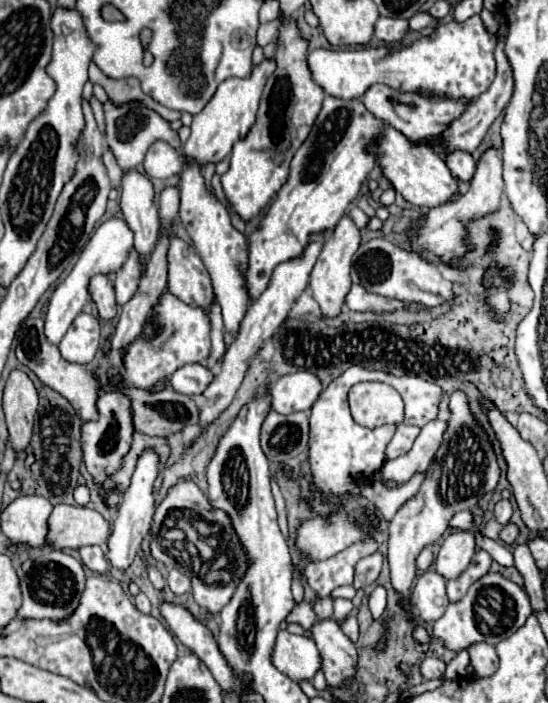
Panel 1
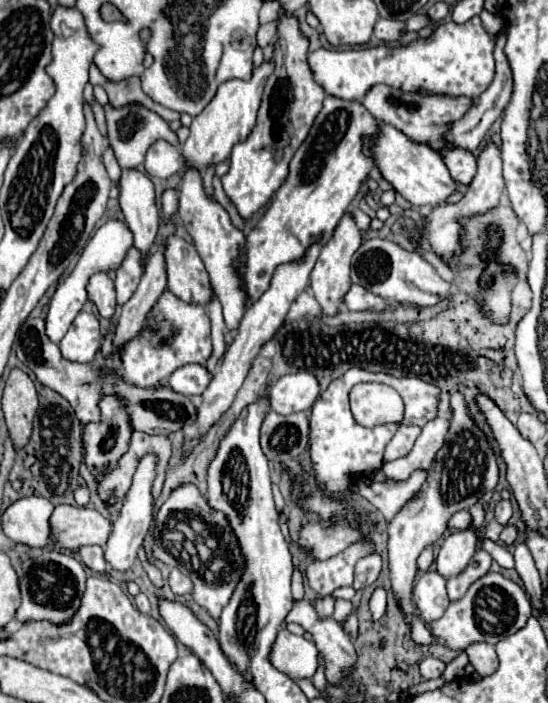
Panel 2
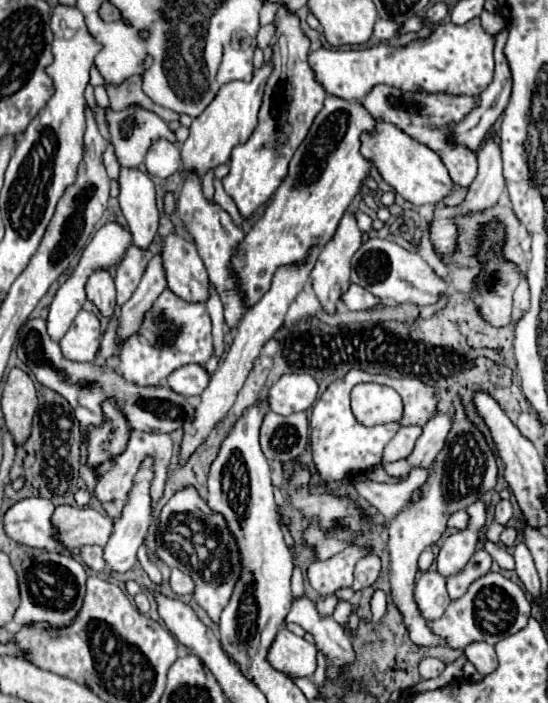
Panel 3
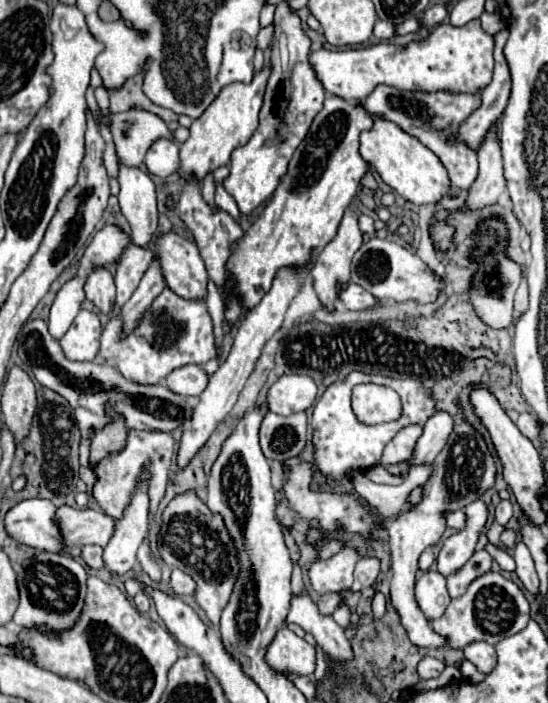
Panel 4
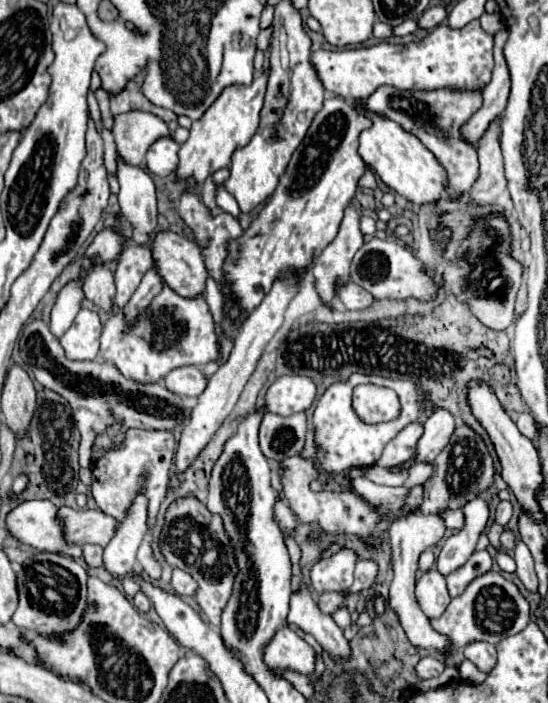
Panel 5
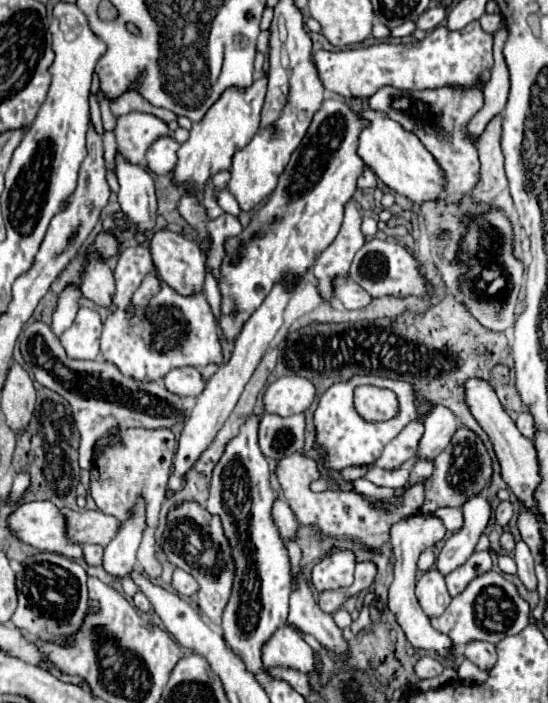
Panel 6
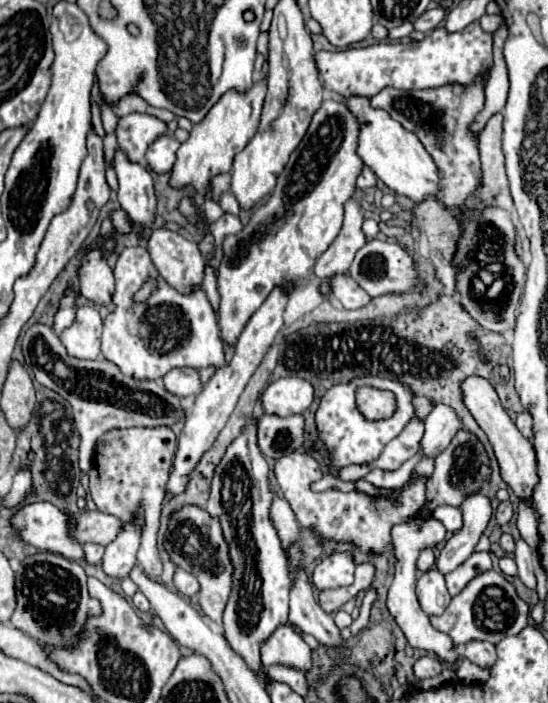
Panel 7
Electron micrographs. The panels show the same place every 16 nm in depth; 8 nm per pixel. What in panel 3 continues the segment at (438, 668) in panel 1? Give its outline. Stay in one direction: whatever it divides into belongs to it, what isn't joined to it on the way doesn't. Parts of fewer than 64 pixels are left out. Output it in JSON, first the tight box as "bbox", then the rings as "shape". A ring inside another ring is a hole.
{"bbox":[418,658,444,678],"shape":[[[424,658],[420,664],[418,664],[418,672],[422,678],[438,678],[444,670],[444,662],[442,660],[436,660],[436,658]]]}

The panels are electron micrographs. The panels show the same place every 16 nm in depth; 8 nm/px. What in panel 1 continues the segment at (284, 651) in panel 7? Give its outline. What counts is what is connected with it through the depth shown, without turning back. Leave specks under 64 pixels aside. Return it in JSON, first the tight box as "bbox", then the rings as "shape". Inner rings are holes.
{"bbox":[272,630,320,682],"shape":[[[280,630],[272,652],[272,664],[296,682],[310,680],[320,668],[320,654],[310,638]]]}

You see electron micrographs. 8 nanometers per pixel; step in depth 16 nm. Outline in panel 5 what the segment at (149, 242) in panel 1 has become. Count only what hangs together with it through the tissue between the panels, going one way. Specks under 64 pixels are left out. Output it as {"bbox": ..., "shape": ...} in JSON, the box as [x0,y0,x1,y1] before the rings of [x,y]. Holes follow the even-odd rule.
{"bbox":[118,156,156,244],"shape":[[[118,156],[118,202],[124,218],[134,228],[134,240],[138,244],[146,244],[156,230],[156,194],[152,176],[140,166],[126,164]]]}

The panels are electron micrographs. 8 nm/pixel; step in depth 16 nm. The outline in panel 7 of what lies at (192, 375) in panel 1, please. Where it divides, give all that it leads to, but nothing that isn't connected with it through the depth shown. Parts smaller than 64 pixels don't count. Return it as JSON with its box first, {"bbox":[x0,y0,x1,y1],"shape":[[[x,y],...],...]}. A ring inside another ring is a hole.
{"bbox":[162,368,202,396],"shape":[[[174,368],[162,378],[164,388],[174,396],[196,396],[202,390],[200,376],[192,368]]]}

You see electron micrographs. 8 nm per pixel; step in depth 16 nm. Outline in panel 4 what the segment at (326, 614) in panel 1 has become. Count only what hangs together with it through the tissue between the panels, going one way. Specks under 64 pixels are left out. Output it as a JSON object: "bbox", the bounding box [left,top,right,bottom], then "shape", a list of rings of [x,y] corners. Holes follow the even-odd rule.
{"bbox":[318,592,344,614],"shape":[[[330,592],[330,594],[322,594],[318,600],[318,608],[322,614],[332,614],[340,604],[344,602],[344,598],[338,592]]]}

